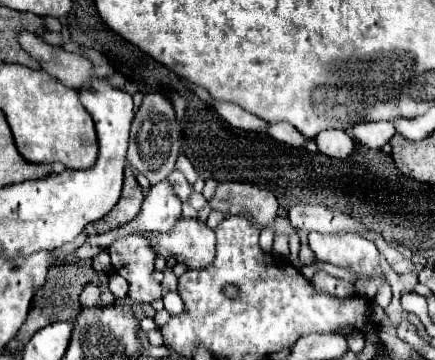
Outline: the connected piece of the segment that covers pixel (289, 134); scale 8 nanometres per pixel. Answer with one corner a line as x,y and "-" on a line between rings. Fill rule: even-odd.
274,123
272,127
268,127
268,135
280,143
286,143
292,147
304,147
308,143
308,137
302,135
296,127
292,127
288,123

